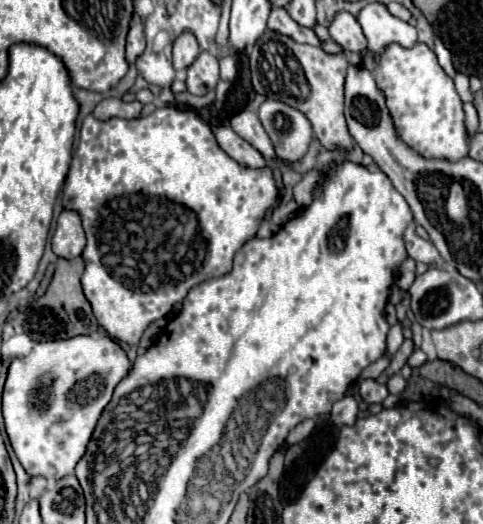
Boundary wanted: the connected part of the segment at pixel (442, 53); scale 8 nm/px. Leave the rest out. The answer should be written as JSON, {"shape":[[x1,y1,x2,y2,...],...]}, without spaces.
{"shape":[[436,36,434,52,437,56,440,66,452,79,455,77,456,71,452,62,452,53,446,48,442,40]]}

